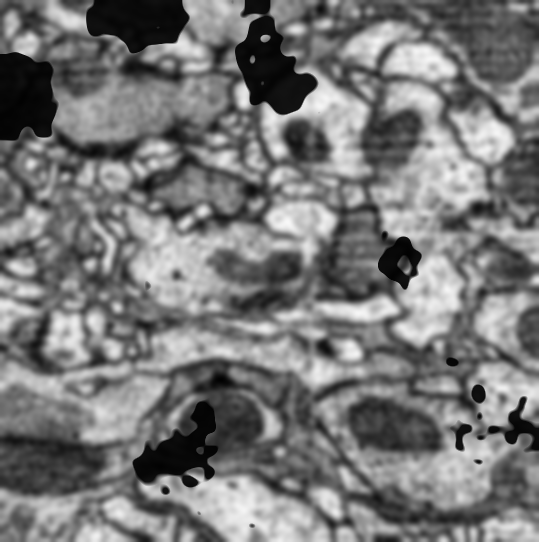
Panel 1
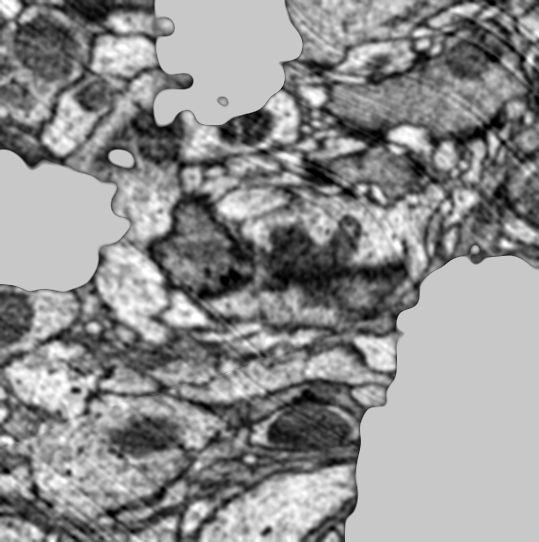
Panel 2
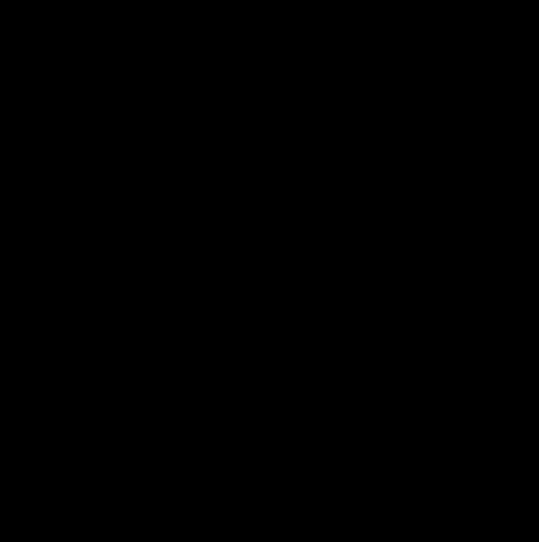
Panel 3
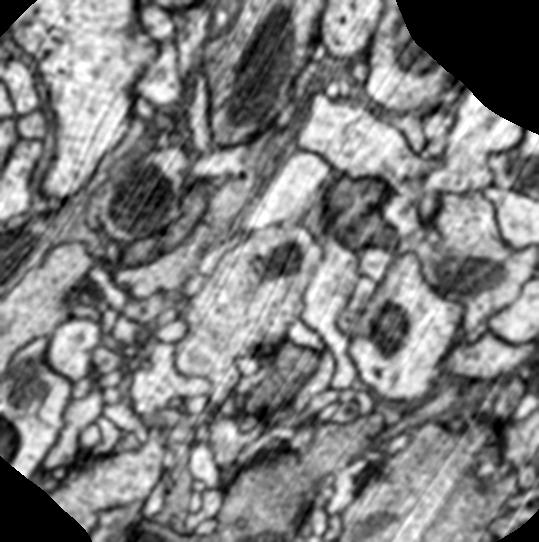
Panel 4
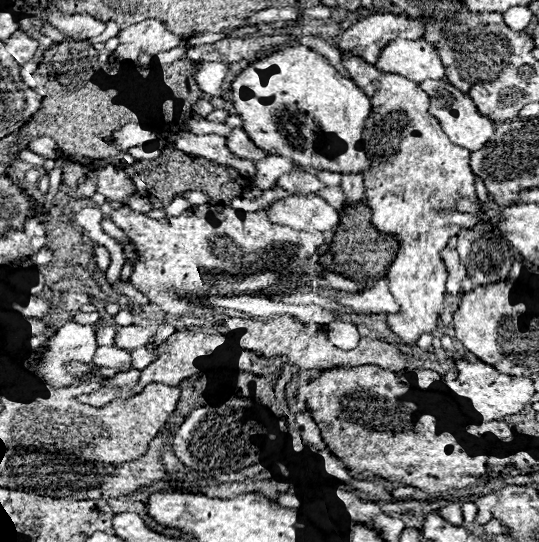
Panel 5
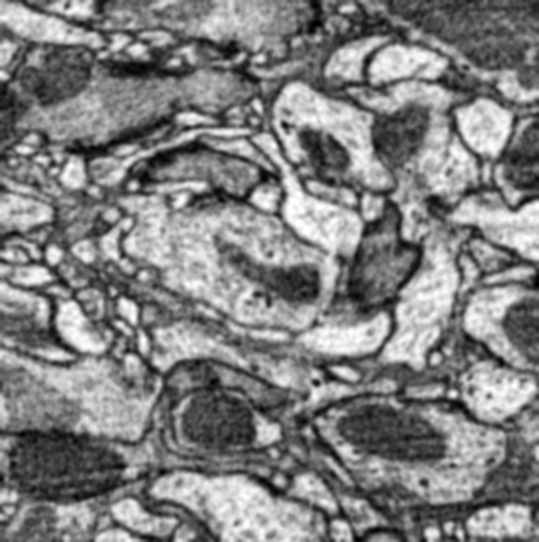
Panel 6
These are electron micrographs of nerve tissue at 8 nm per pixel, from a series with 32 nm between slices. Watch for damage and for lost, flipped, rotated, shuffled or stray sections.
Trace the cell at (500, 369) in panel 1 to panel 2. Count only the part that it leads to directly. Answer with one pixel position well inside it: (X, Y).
(53, 380)

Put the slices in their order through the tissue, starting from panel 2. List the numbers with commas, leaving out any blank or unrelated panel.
2, 5, 1, 6, 4

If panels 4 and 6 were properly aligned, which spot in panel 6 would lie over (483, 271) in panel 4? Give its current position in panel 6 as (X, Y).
(416, 122)

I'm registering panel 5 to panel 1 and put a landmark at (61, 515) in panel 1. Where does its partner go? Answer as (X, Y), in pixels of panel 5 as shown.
(74, 522)

